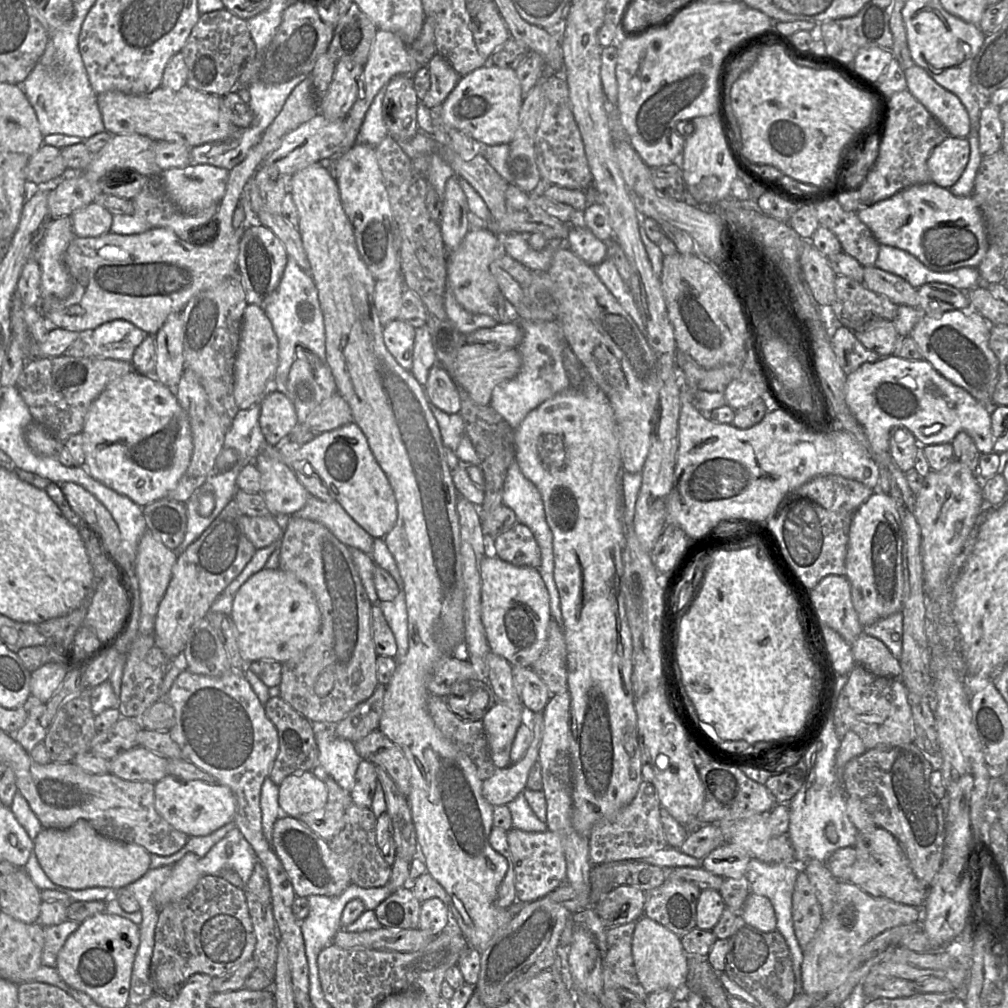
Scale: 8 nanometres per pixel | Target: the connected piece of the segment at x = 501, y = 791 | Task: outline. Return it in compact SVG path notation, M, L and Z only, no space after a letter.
M543 712L531 714L529 717L533 739L527 752L518 762L503 769L496 769L495 773L483 782L482 795L493 807L507 805L523 793L529 772L538 760L544 729Z

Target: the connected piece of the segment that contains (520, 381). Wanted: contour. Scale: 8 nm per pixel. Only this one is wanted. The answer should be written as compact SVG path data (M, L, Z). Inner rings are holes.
M517 320L515 322L523 330L522 365L515 377L498 384L493 389L489 403L513 429L517 429L525 417L544 401L571 388L563 361L563 350L567 340L562 323L559 320L550 322Z

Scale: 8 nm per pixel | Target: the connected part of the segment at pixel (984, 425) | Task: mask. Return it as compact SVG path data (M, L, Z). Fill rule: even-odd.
M896 355L881 357L875 363L863 363L855 372L847 375L845 384L846 403L853 416L866 432L879 467L878 491L889 494L889 470L885 466L889 452L889 435L892 429L907 428L919 445L951 443L959 432L966 432L974 441L981 454L994 452L991 429L991 408L978 402L965 389L943 377L927 360L909 360Z

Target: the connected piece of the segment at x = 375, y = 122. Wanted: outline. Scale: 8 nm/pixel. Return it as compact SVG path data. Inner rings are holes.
M386 85L380 89L372 101L358 135L358 143L376 147L389 134L382 113L385 92Z

